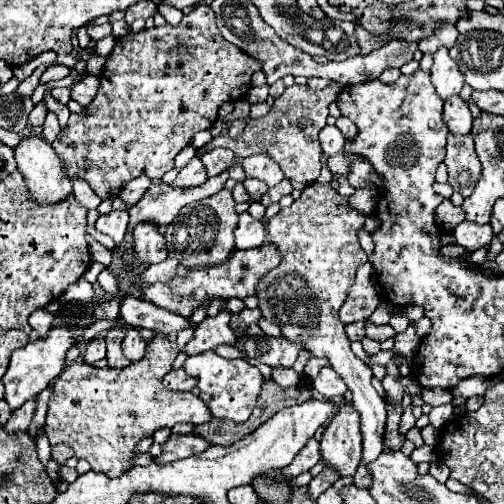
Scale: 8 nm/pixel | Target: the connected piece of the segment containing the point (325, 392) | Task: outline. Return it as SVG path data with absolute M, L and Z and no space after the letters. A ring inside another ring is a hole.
M322 368L318 378L312 382L312 386L326 398L336 398L336 396L344 396L346 394L346 384L344 380L338 376L338 372L334 372L332 368Z

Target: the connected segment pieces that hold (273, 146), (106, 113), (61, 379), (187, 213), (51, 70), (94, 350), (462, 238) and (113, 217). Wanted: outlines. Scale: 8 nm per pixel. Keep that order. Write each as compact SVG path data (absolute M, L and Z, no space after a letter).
M330 82L324 90L310 90L308 86L290 86L284 90L280 98L274 100L272 110L256 120L248 120L244 132L238 138L230 138L228 134L222 134L210 144L206 144L206 150L212 148L228 148L232 150L238 158L246 158L252 154L270 154L280 168L284 170L286 178L302 182L302 184L312 184L320 176L322 170L322 148L318 142L318 132L326 126L328 118L328 106L338 98L342 86L336 82Z
M200 4L200 6L196 6L188 16L184 16L182 22L180 22L178 26L164 24L164 26L152 28L152 30L128 32L126 36L118 38L118 40L116 40L116 46L114 46L114 50L112 50L112 54L106 58L106 63L104 64L100 77L98 94L96 94L96 98L92 100L92 104L86 106L88 114L70 114L70 120L68 120L66 128L60 130L58 138L52 142L52 148L54 148L56 154L64 160L66 172L70 174L70 178L72 178L72 176L84 178L100 198L108 198L110 194L118 196L120 188L122 188L126 182L130 182L130 180L134 180L134 178L138 178L138 176L162 178L168 170L172 170L172 168L174 168L174 158L176 158L176 154L178 154L184 146L188 146L188 144L192 142L194 134L200 132L200 130L210 130L210 128L212 128L212 124L214 124L216 118L218 118L218 108L220 108L224 102L230 102L230 100L236 102L236 100L240 100L240 98L246 96L246 92L250 90L250 76L252 76L256 70L260 70L260 64L256 64L256 60L252 60L250 56L244 56L244 52L240 52L234 44L228 44L228 42L220 36L218 28L216 28L216 20L214 20L212 8L206 6L206 4Z
M158 336L148 344L146 348L146 360L134 362L126 368L94 368L88 364L82 364L82 360L76 360L74 364L66 366L64 372L52 382L54 396L48 400L48 414L44 432L50 440L50 444L66 442L72 446L76 458L82 458L90 462L92 472L100 472L108 478L118 478L122 472L130 466L130 460L134 456L134 446L142 438L150 438L160 428L172 428L178 422L192 422L192 424L204 424L212 420L210 408L192 392L172 392L162 386L162 376L172 370L172 362L178 356L176 336Z
M220 190L208 200L198 200L180 210L180 216L166 228L168 256L178 258L184 268L202 268L224 262L234 252L234 228L238 224L238 214L234 210L236 202L230 190Z
M62 65L49 66L42 76L40 76L40 84L46 84L53 80L60 80L70 74L70 68Z
M96 338L92 342L88 342L86 350L84 350L84 360L86 362L96 362L106 358L106 342L102 338Z
M462 222L454 228L454 236L458 240L458 244L462 248L466 248L468 252L474 252L486 244L490 244L492 240L492 226L480 226L480 224L472 224L472 222Z
M112 210L110 214L106 216L100 216L96 220L96 230L102 232L102 234L108 234L116 240L116 244L122 242L124 234L126 234L126 228L128 228L128 212L118 212L118 210Z

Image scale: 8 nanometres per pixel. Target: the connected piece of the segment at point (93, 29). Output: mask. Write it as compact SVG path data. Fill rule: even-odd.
M106 22L106 24L100 24L100 26L88 26L86 32L88 32L88 36L90 36L92 40L102 40L102 38L106 38L108 34L112 34L112 28L110 28L110 24Z

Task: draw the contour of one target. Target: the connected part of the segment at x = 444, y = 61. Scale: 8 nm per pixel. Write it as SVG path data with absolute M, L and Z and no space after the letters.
M438 48L434 52L434 64L430 68L432 74L432 84L436 88L436 92L446 100L448 96L454 96L462 90L464 78L458 70L458 66L452 62L452 58L448 56L448 48Z

